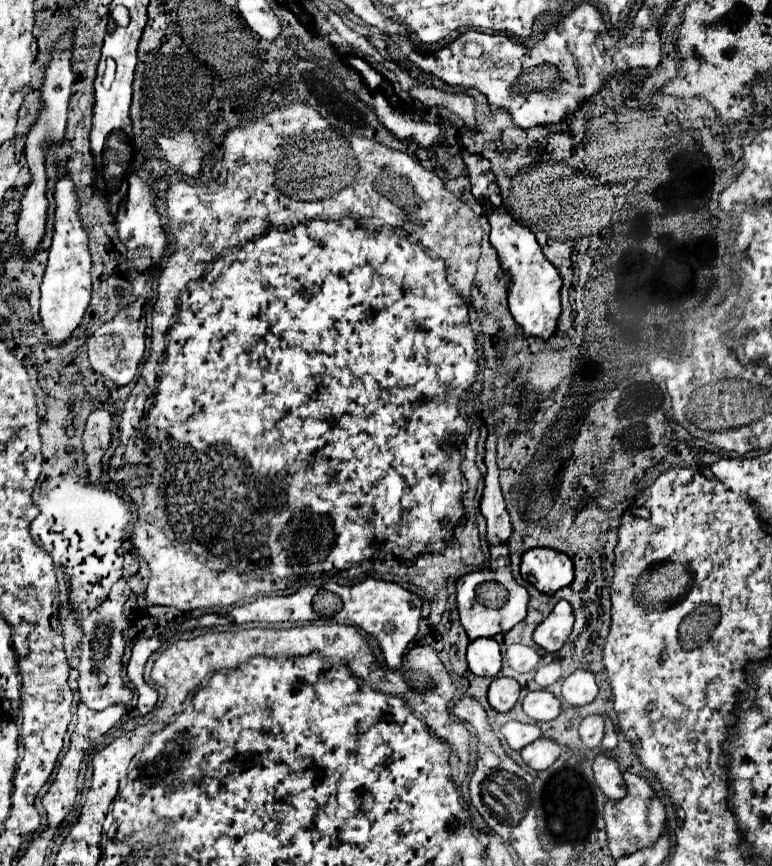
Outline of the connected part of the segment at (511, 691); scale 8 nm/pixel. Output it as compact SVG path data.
M496 677L488 687L488 703L498 713L510 711L518 701L518 695L520 695L520 685L508 677Z

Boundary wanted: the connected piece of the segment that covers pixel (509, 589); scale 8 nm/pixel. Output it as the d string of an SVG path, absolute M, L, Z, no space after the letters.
M468 573L456 581L456 591L460 623L466 629L470 641L506 633L526 617L528 591L520 587L512 575L498 575L498 579L492 579L488 573Z

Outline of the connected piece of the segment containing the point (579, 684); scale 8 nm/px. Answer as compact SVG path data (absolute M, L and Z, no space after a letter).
M574 671L564 679L562 697L572 707L584 707L592 703L598 695L598 685L592 671Z

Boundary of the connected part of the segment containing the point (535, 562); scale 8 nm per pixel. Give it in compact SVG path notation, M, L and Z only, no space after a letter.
M530 549L522 555L520 575L540 593L552 595L574 579L574 563L566 553L556 549Z

